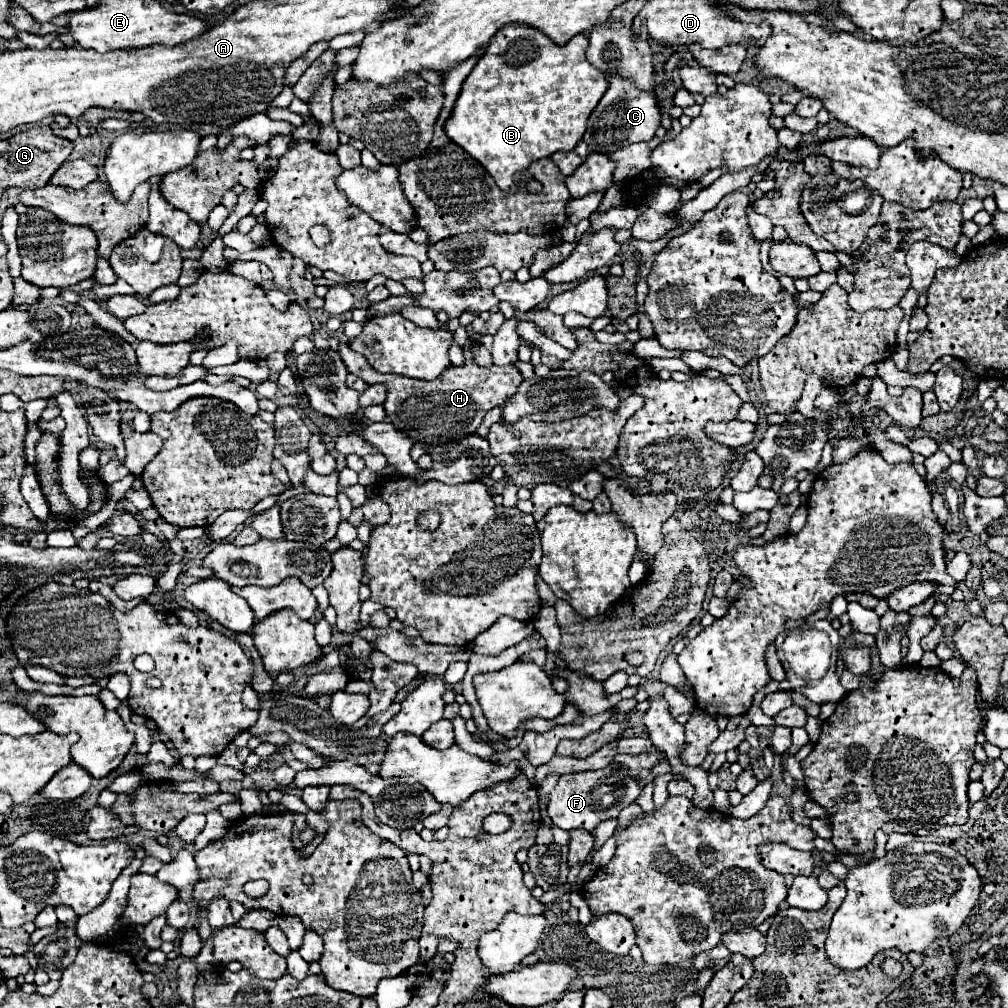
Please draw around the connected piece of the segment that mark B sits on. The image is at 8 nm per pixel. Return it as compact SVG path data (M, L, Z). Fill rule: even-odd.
M504 26L494 34L486 52L464 80L454 110L444 122L444 132L452 142L476 158L502 190L520 190L516 176L526 174L534 160L552 156L558 150L572 150L582 140L590 112L608 90L604 72L596 70L586 60L586 46L588 38L584 34L576 34L564 46L558 46L540 30L528 26Z

